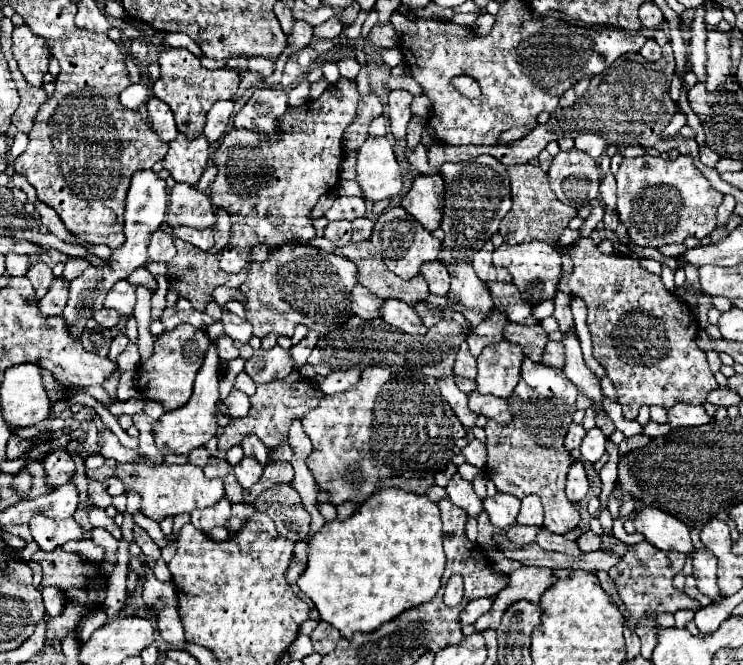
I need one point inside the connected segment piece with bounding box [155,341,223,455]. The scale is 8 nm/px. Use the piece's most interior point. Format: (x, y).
(193, 425)

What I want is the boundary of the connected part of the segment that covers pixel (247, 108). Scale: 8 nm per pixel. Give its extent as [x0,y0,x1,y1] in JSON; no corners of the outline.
[233,87,287,133]

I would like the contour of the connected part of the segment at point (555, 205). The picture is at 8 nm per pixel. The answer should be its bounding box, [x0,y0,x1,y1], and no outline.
[499,163,577,245]

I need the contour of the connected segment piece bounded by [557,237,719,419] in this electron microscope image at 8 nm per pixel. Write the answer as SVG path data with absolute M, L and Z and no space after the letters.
M581 237L573 245L557 245L563 257L573 261L571 273L561 273L557 289L569 295L577 295L587 303L587 325L593 339L593 357L607 369L607 377L617 387L619 405L627 419L635 419L641 405L661 405L669 409L677 401L693 405L705 403L707 391L717 389L717 381L707 365L705 351L697 347L695 337L699 325L691 315L691 309L679 301L677 295L665 289L659 275L641 269L637 263L623 261L619 255L603 255L591 237Z

